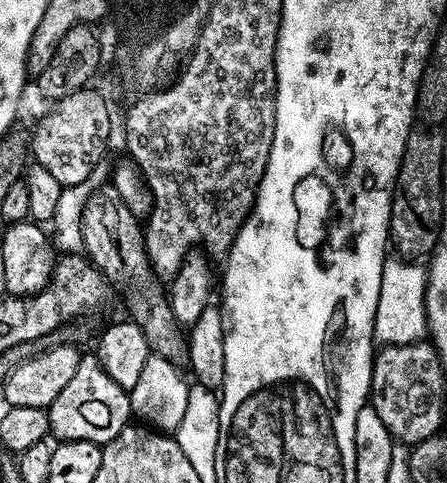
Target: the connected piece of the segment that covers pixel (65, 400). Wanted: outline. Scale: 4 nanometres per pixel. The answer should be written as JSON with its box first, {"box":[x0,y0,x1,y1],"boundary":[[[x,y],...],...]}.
{"box":[49,356,132,443],"boundary":[[[80,356],[77,375],[69,379],[69,384],[61,395],[49,406],[49,429],[59,436],[60,442],[94,441],[106,443],[112,441],[132,420],[131,399],[128,390],[122,389],[104,371],[98,356]]]}

